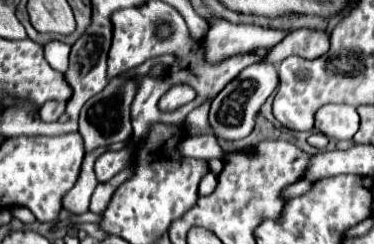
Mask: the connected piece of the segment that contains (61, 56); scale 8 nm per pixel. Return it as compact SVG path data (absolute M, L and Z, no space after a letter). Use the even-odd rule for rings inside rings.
M48 41L44 45L44 57L50 63L52 69L64 73L68 67L68 53L70 53L70 45L64 41Z

